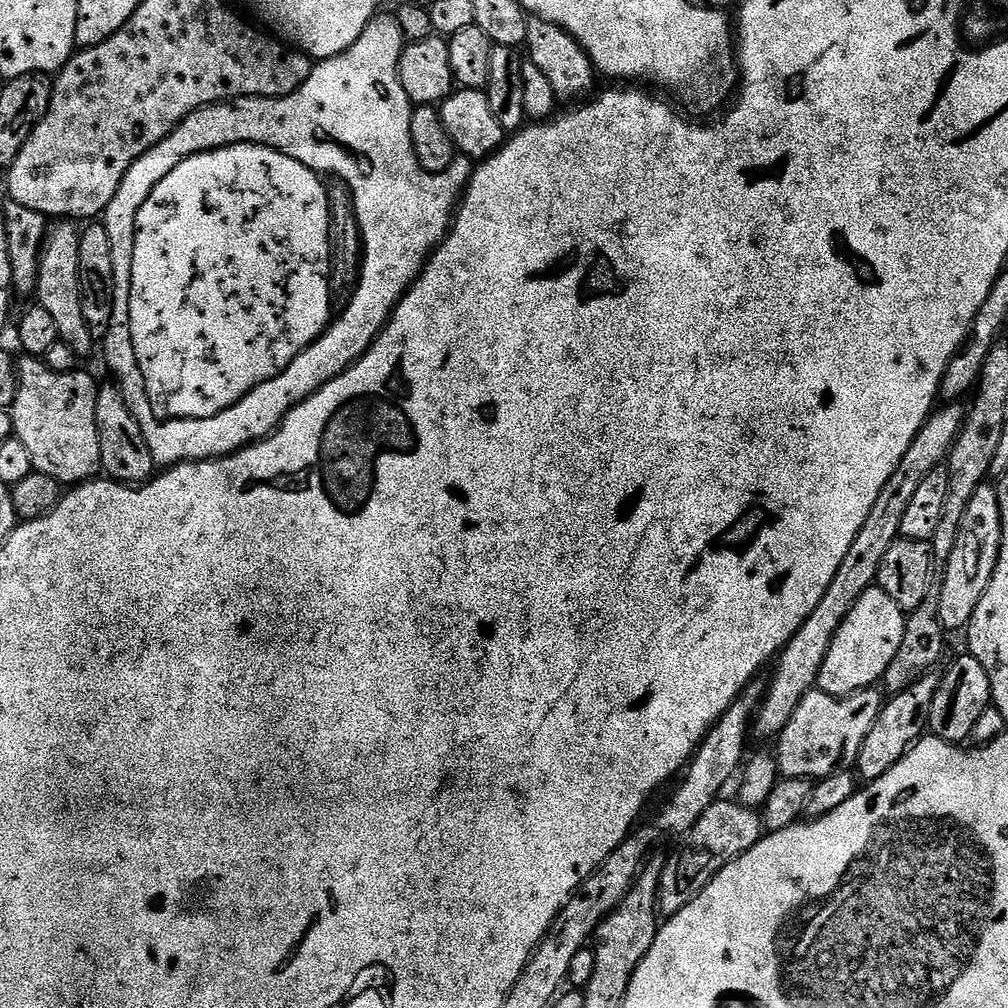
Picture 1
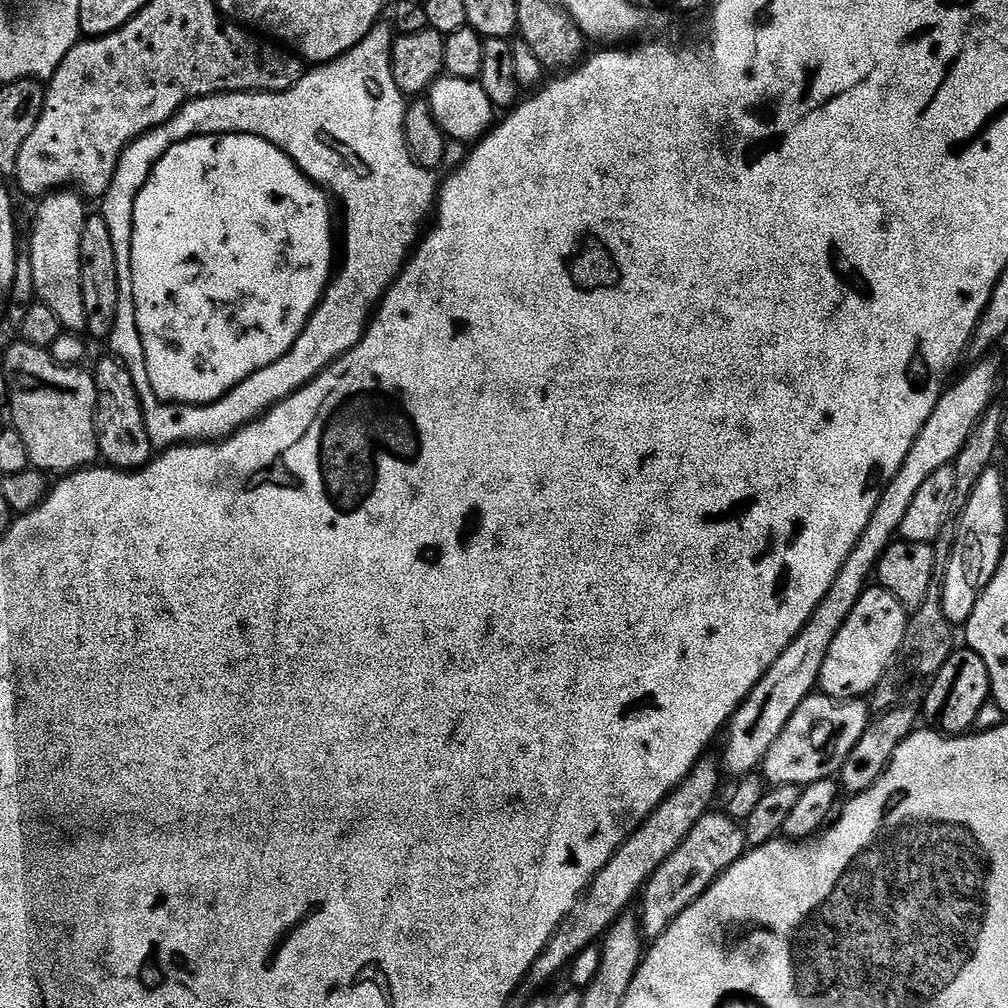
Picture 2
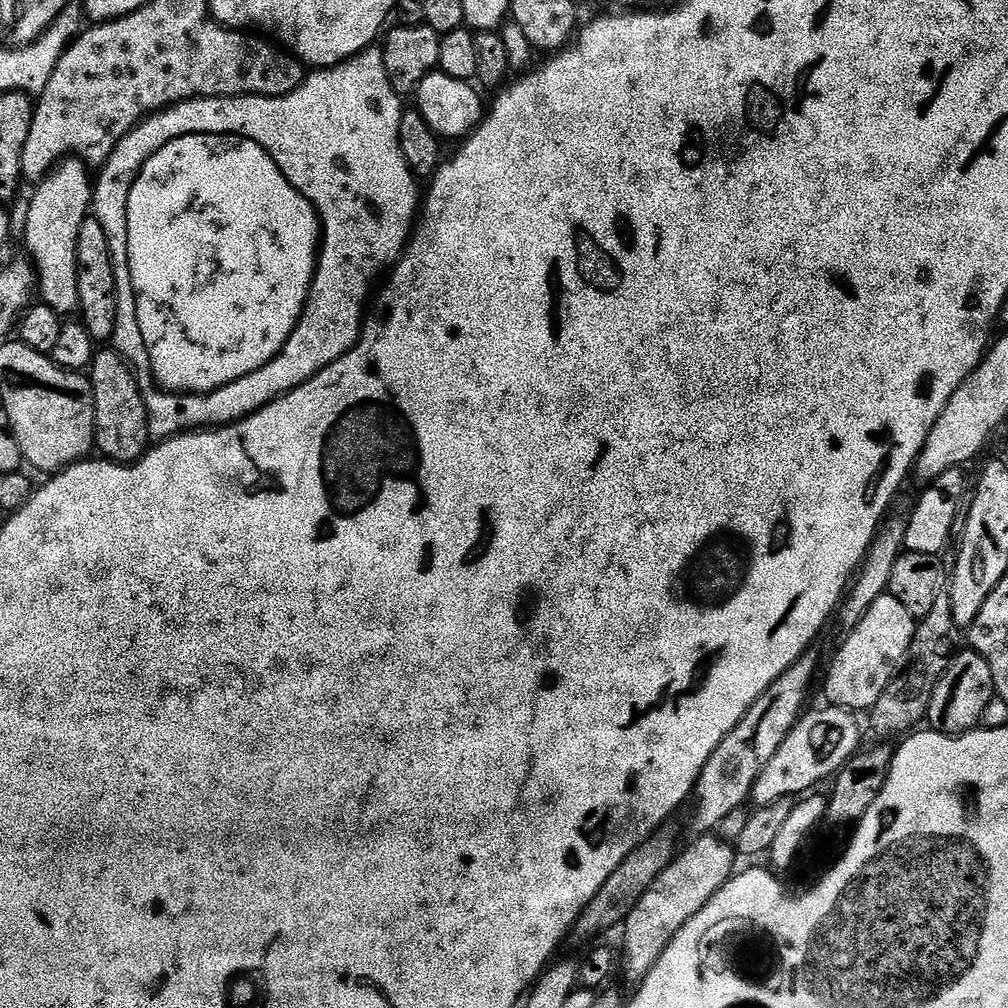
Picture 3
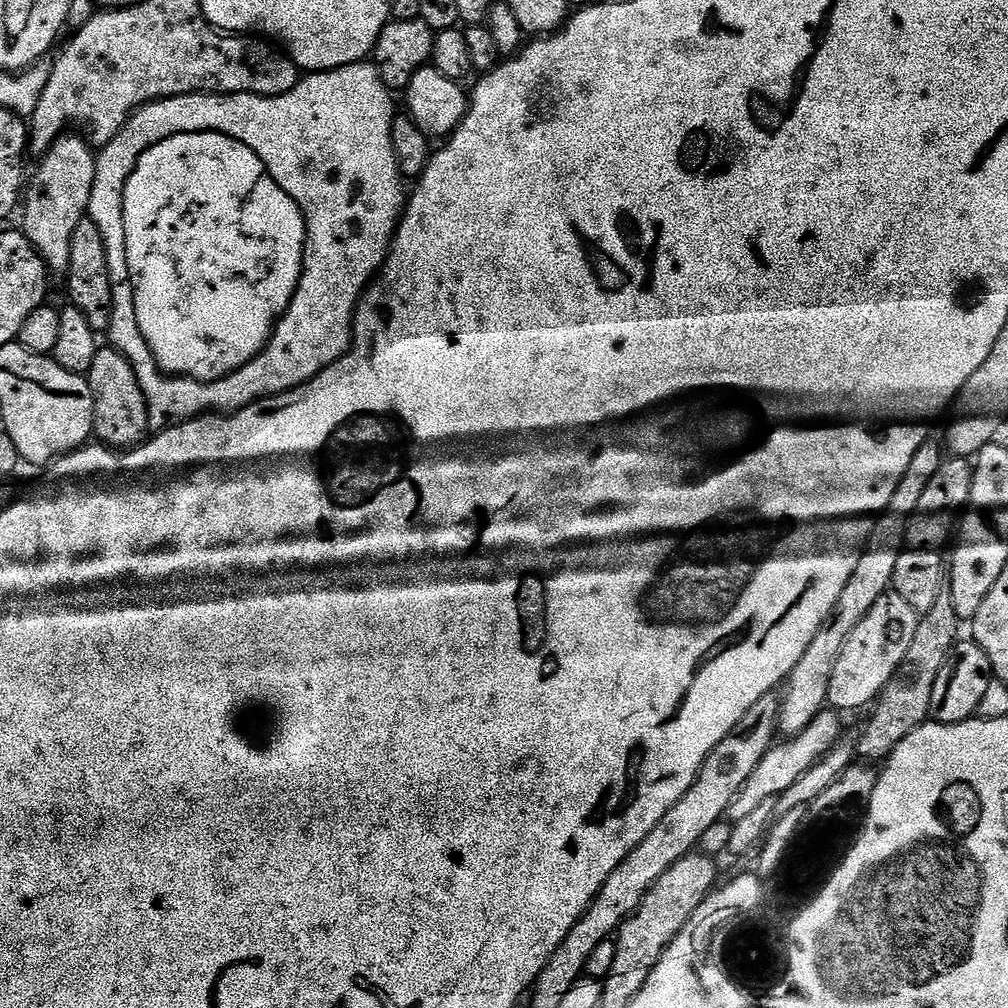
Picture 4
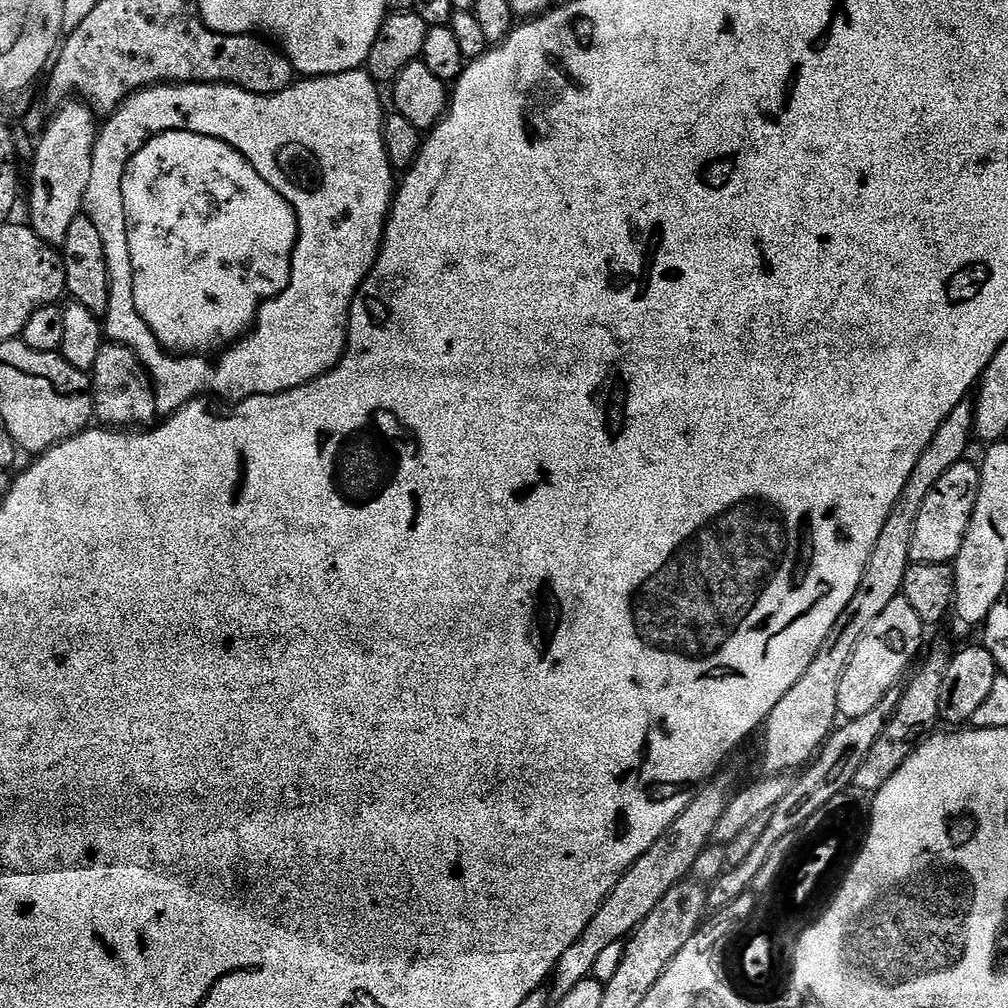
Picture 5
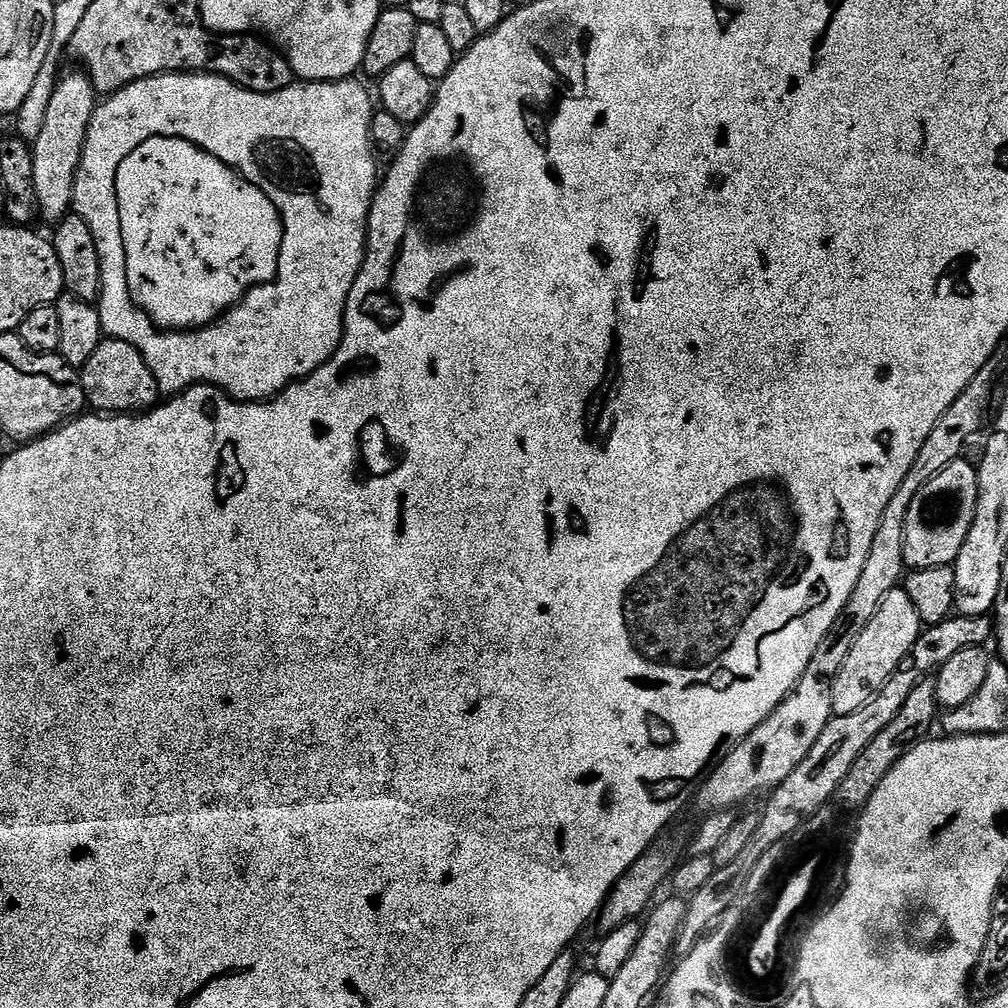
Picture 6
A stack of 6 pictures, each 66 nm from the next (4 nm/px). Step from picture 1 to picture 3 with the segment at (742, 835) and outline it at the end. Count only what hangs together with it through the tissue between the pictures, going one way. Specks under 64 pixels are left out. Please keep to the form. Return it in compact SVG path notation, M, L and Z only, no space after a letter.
M700 834L696 841L688 849L681 851L662 874L642 894L642 898L636 903L635 908L628 911L628 917L624 920L624 956L622 952L622 976L631 986L638 986L650 974L654 962L670 946L674 934L722 890L726 881L731 880L734 869L737 867L737 853L729 841L720 839L716 834Z

